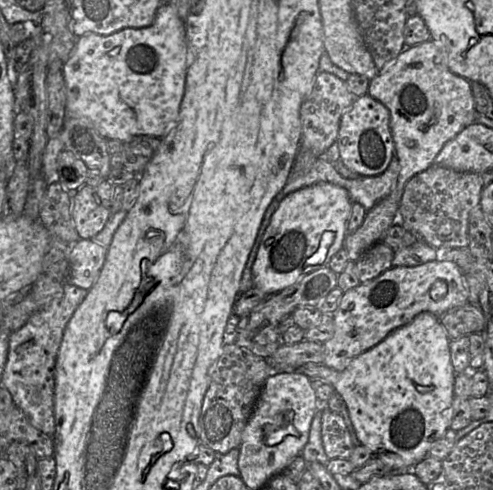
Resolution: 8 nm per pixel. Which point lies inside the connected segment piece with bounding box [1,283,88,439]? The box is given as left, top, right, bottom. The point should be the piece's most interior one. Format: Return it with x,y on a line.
29,373

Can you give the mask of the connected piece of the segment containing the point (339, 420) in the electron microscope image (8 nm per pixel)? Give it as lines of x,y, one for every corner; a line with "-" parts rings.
327,407
321,412
321,436
327,457
349,460
355,446
343,417

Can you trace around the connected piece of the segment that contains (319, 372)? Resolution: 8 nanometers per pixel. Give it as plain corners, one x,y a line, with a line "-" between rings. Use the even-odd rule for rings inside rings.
421,312
409,323
391,332
381,342
354,358
343,371
324,364
307,363
296,369
312,380
331,384
346,403
361,445
390,467
392,473
409,472
423,460
433,443
441,438
453,417
455,371
451,363
450,338
438,317

